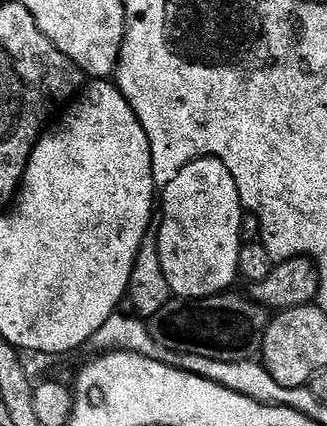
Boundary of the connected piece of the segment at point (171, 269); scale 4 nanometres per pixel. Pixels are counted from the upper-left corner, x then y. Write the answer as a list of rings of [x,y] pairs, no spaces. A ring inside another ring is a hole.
[[[205,156],[202,158],[192,159],[190,164],[183,167],[180,172],[175,173],[173,182],[162,185],[161,188],[161,212],[163,208],[163,217],[158,217],[157,228],[159,224],[159,261],[157,267],[163,277],[164,284],[168,284],[172,293],[176,297],[185,300],[200,300],[206,296],[217,296],[228,291],[227,288],[239,276],[239,249],[241,247],[241,239],[239,240],[239,227],[243,224],[243,216],[245,217],[245,209],[241,198],[237,194],[237,182],[233,182],[233,174],[229,174],[229,170],[225,170],[225,166],[220,160],[213,156]]]

